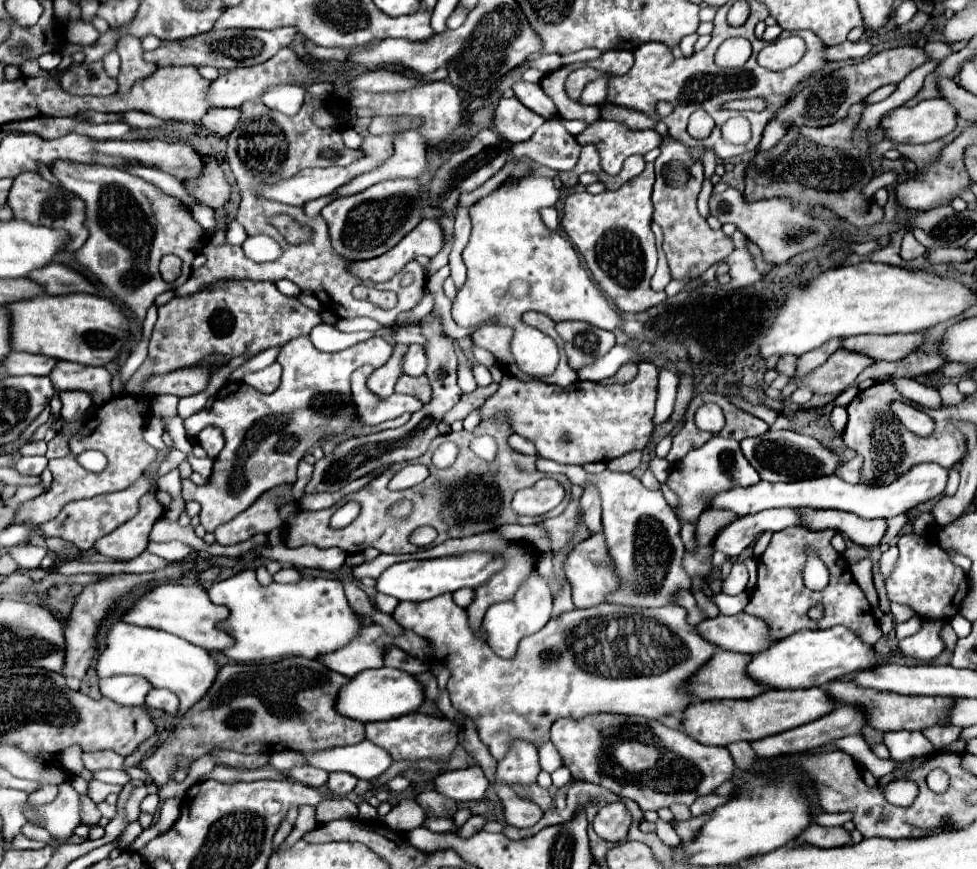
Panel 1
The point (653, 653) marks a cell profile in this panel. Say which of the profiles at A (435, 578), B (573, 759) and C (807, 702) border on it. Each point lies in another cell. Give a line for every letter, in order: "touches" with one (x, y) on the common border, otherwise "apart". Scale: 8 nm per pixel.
A: touches (427, 599)
B: touches (596, 712)
C: touches (687, 707)

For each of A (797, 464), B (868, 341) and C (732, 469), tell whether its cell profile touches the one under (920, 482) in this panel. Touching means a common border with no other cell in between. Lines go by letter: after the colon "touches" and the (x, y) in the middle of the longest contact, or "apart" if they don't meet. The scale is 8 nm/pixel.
A: touches (796, 480)
B: apart
C: touches (732, 488)

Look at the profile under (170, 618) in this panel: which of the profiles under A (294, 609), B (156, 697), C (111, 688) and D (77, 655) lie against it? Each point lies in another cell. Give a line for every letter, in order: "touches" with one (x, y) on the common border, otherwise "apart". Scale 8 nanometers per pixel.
A: touches (223, 621)
B: apart
C: apart
D: touches (165, 581)

